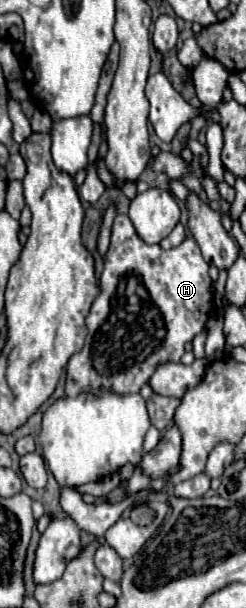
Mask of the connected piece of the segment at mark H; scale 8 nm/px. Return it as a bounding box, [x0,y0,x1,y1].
[64,215,212,397]

